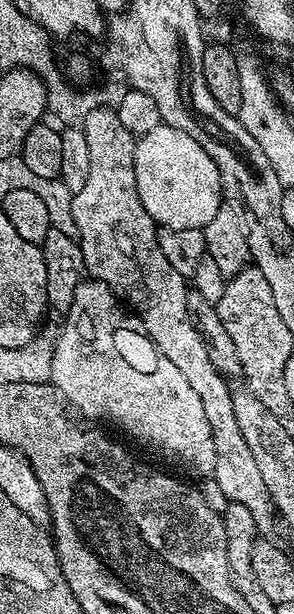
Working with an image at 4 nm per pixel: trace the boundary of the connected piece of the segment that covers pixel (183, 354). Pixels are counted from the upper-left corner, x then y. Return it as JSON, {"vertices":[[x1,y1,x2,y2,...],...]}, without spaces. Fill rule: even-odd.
{"vertices":[[99,109,90,111,82,122,86,135,86,147,90,150,90,175,86,175,86,187,72,194,72,211,75,225,78,227,80,250,84,256,84,268,87,276,93,281,106,283,112,292,127,303,146,327,152,342,182,371,183,377,194,387,198,399,202,399,202,411,206,411,206,423,210,423,210,435,214,435,214,451,216,452,216,472,214,482,220,488,224,499,234,503,242,503,254,515,257,526,261,530,268,529,274,521,272,497,268,494,266,483,262,483,262,475,258,472,258,463,238,427,238,418,234,415,234,399,229,382,210,363,210,355,206,343,196,330,192,316,188,310,189,282,174,267,170,267,170,259,162,255,162,247,158,247,157,224,150,219,146,207,142,207,142,199,138,199,138,187,134,179,134,155,136,154,137,138,132,135,119,121,117,110]]}

